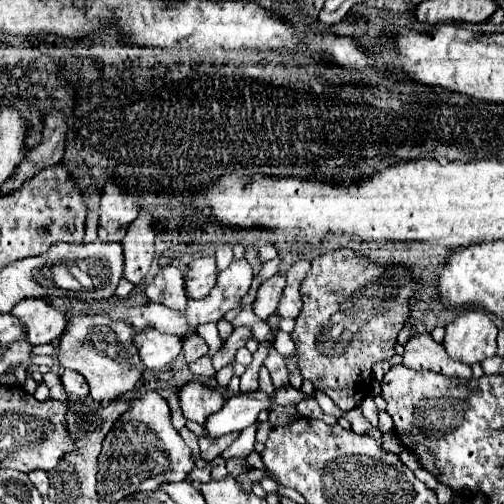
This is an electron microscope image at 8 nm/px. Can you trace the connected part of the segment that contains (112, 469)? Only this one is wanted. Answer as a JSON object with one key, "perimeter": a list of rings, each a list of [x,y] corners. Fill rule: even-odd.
{"perimeter":[[[149,391],[141,399],[131,401],[131,409],[119,417],[111,433],[103,441],[99,453],[99,485],[97,493],[107,501],[121,501],[131,493],[153,491],[163,483],[179,483],[195,469],[191,449],[181,439],[179,431],[171,425],[171,411],[167,401]]]}

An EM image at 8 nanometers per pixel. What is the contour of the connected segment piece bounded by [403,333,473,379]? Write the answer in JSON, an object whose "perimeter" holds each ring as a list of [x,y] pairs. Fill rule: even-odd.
{"perimeter":[[[431,333],[413,335],[405,343],[403,353],[403,365],[411,369],[429,369],[447,377],[459,377],[459,379],[471,379],[473,371],[469,365],[463,365],[463,361],[455,361],[453,357],[447,357],[447,351],[443,349],[443,343],[437,343]]]}

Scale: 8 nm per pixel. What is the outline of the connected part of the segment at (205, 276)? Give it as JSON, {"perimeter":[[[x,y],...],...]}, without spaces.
{"perimeter":[[[201,257],[189,263],[187,273],[187,289],[193,299],[203,299],[215,287],[217,281],[217,265],[215,257]]]}

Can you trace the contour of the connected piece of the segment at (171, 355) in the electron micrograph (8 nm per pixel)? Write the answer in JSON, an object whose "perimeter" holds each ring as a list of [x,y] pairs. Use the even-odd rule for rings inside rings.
{"perimeter":[[[155,329],[135,337],[135,345],[147,369],[163,369],[181,353],[181,337],[157,333]]]}

